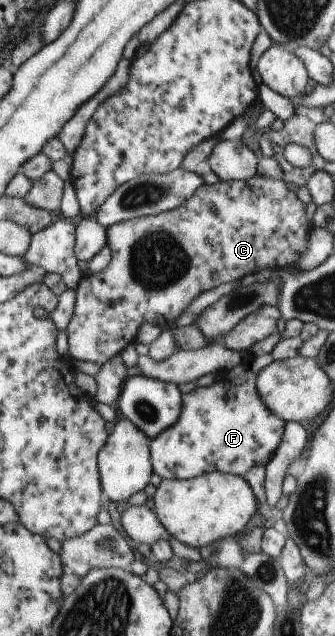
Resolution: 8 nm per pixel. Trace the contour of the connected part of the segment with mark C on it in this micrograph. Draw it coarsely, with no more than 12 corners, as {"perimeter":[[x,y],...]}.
{"perimeter":[[263,176],[111,226],[65,331],[102,366],[141,325],[306,251],[304,203]]}

